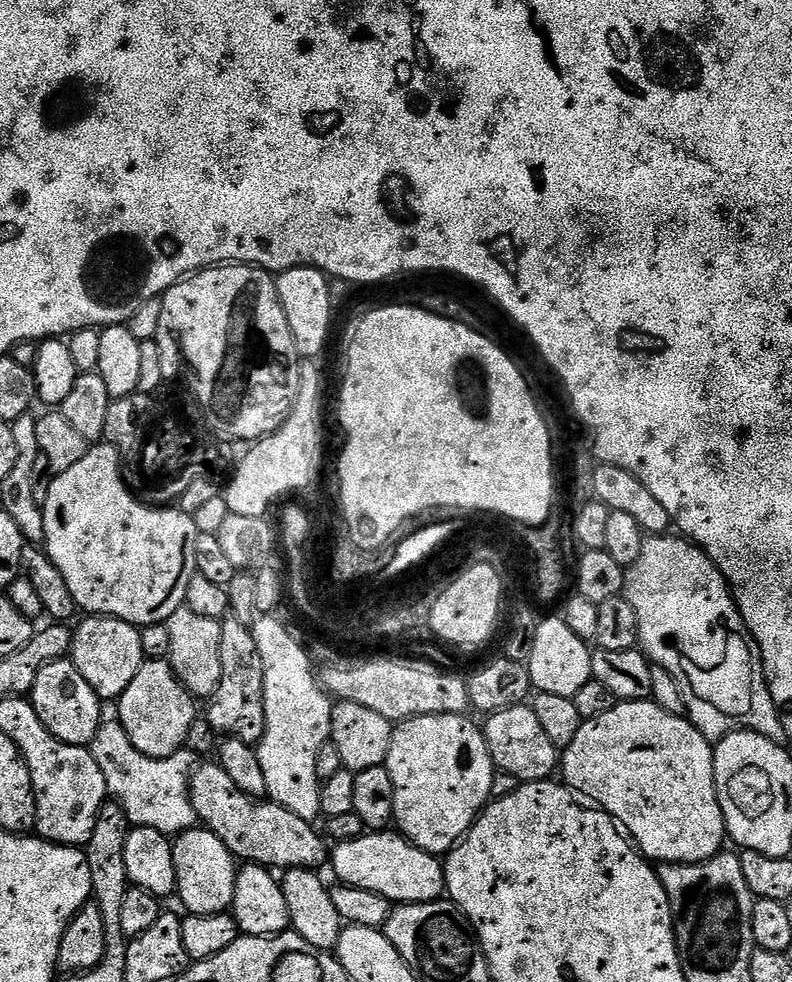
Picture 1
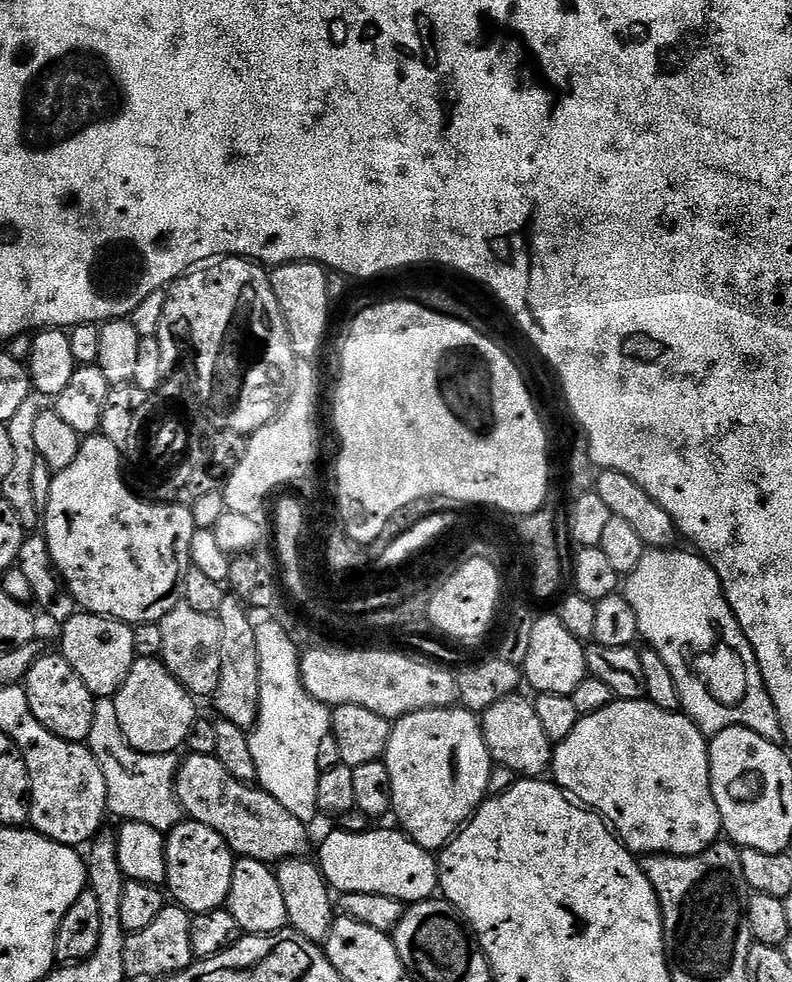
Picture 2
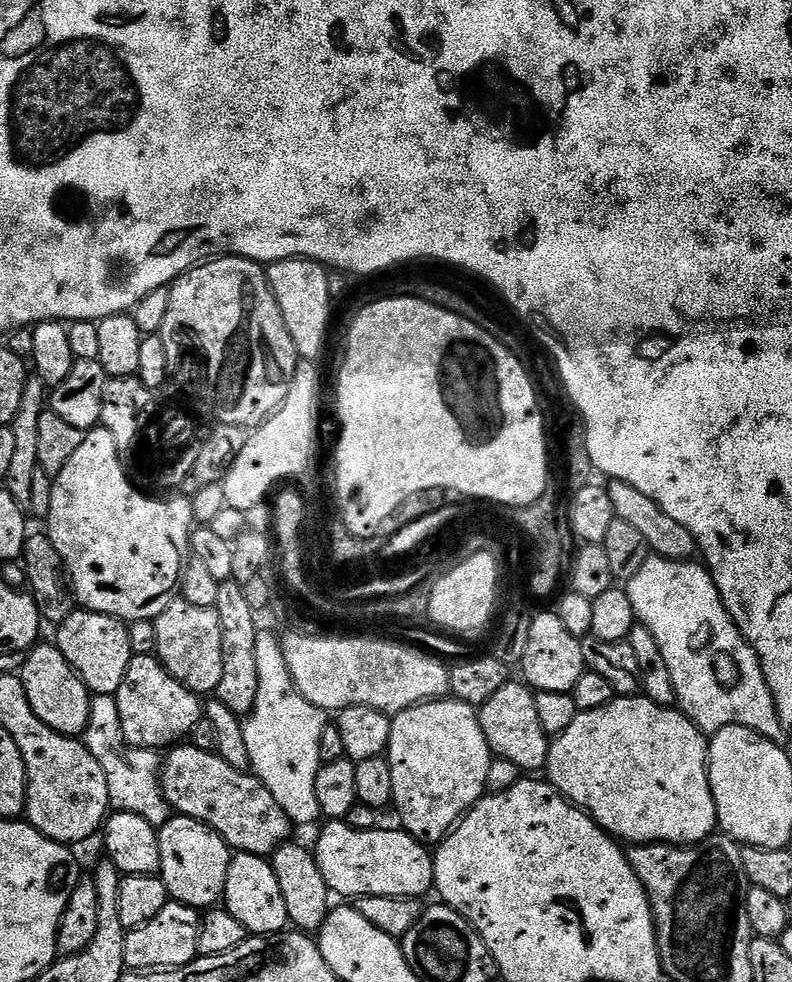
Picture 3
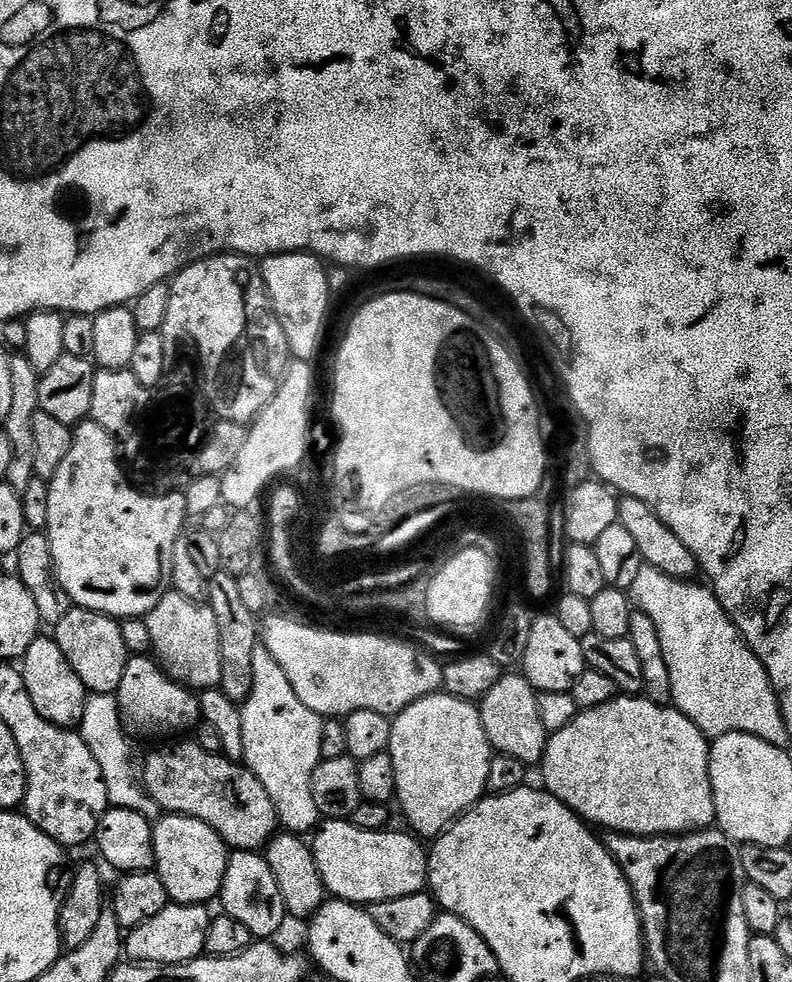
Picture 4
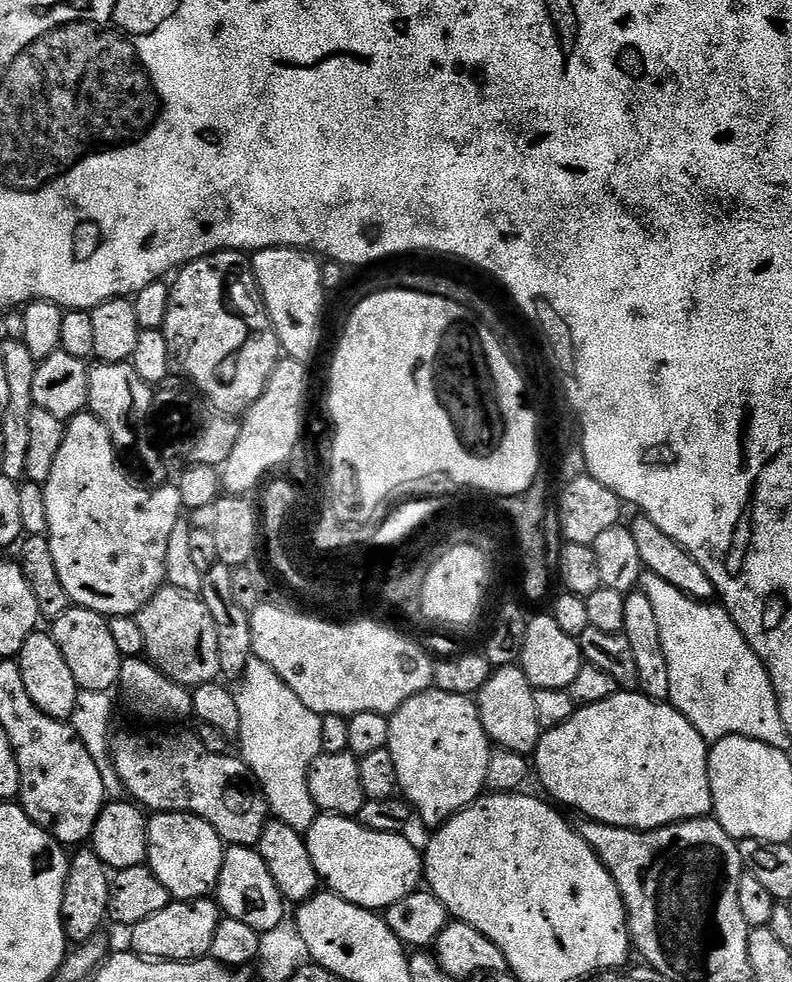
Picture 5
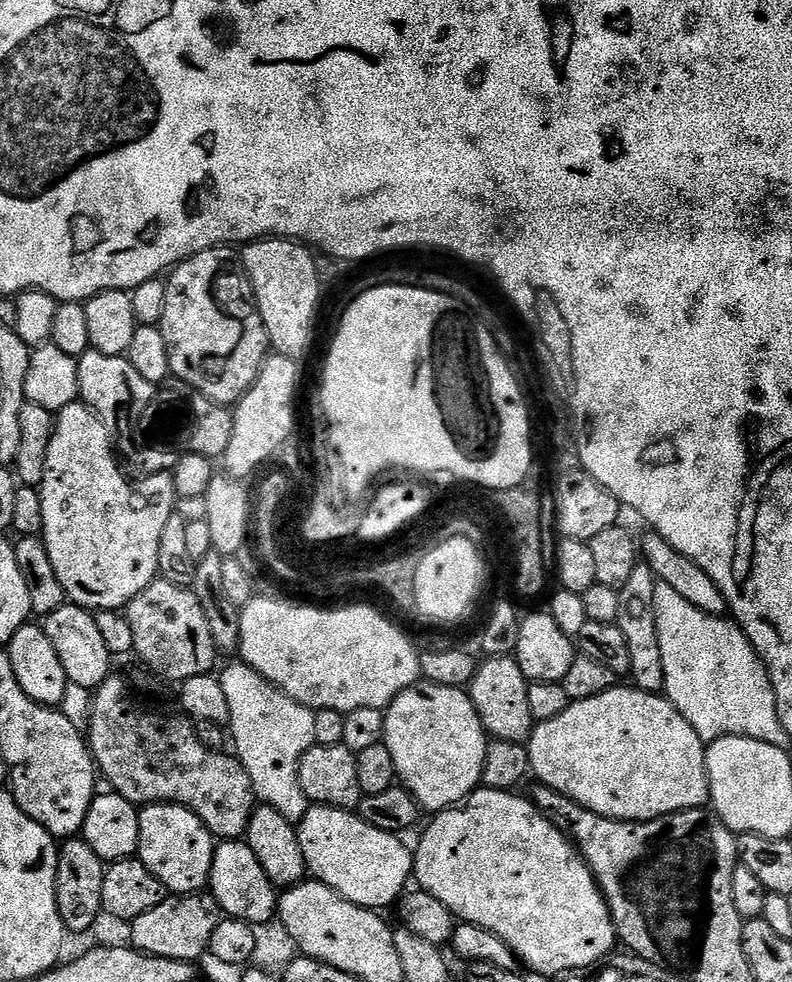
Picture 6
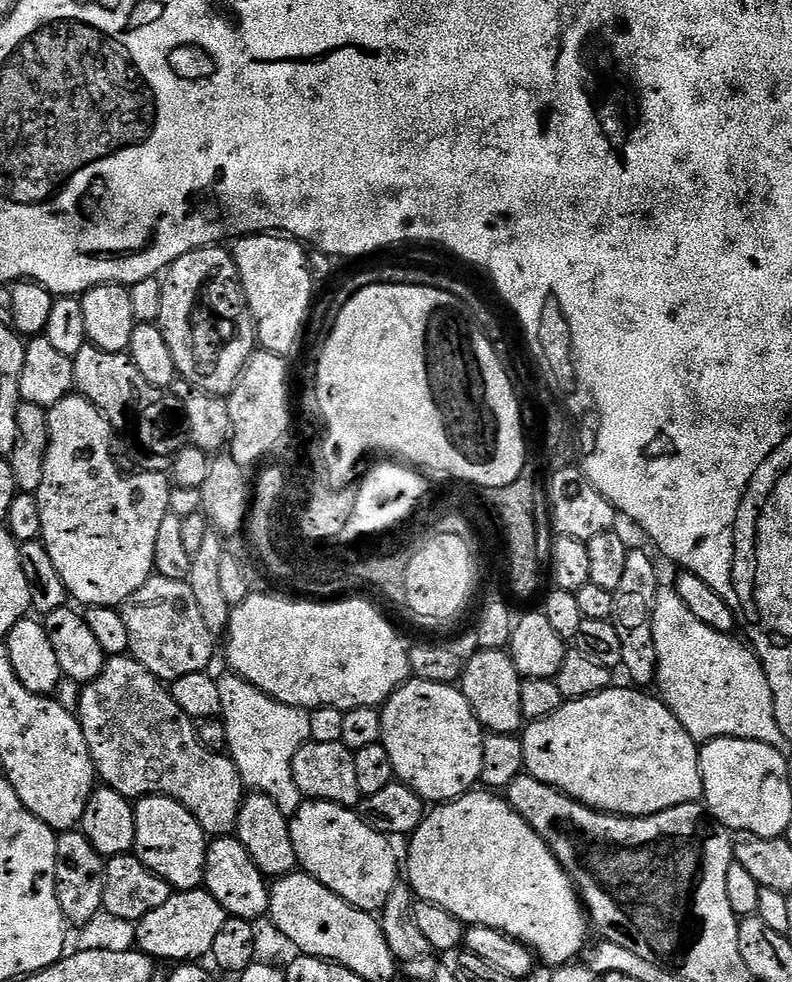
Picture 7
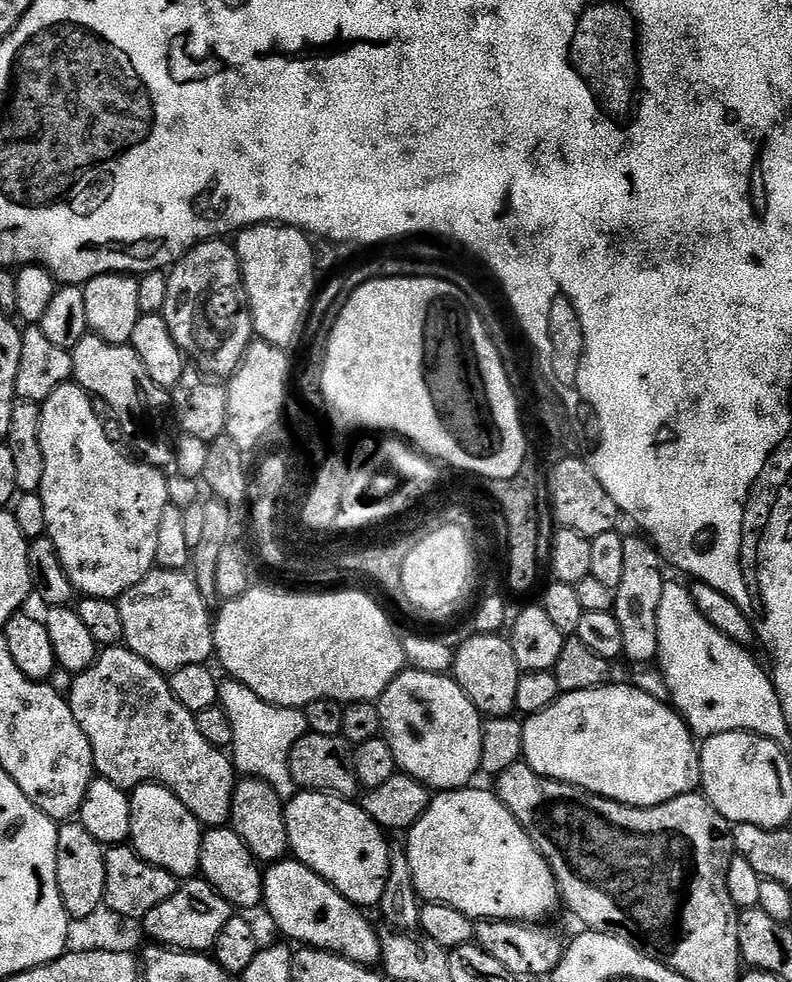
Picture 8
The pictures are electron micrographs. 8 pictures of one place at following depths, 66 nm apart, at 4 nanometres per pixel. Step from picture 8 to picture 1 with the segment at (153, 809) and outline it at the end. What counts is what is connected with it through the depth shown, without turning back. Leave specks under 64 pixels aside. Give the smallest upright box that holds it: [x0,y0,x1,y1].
[172,826,238,916]

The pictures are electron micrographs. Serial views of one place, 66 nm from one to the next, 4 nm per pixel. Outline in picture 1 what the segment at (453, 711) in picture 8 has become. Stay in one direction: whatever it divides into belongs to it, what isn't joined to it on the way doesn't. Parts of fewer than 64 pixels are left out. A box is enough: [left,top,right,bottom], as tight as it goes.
[386,714,494,852]

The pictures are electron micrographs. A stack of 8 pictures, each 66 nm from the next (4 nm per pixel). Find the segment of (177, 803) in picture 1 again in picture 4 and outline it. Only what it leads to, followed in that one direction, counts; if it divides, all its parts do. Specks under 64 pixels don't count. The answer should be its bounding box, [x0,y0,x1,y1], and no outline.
[78,693,162,821]

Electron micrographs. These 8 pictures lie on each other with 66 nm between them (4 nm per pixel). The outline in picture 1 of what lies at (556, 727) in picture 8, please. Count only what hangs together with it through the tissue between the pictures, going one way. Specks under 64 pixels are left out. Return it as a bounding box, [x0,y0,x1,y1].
[562,699,726,866]

